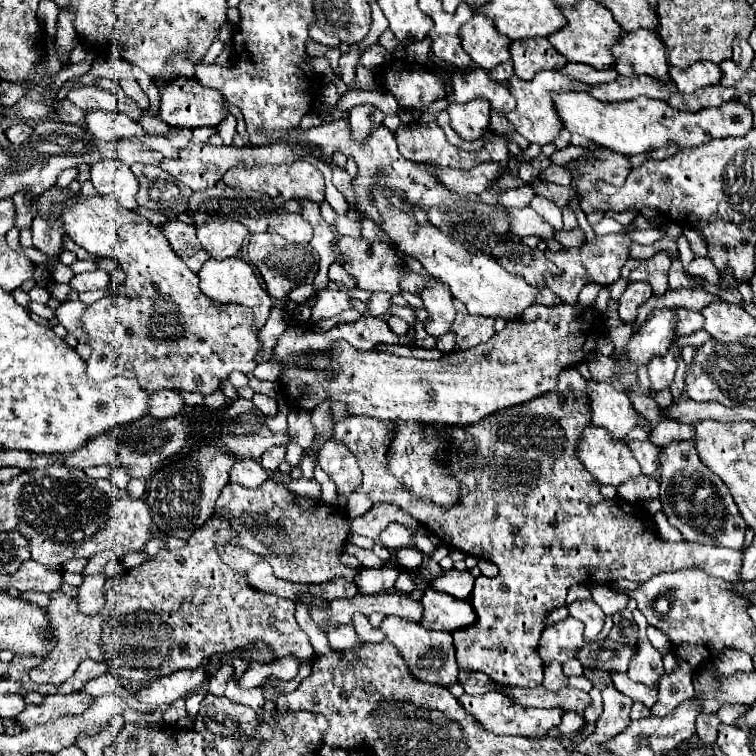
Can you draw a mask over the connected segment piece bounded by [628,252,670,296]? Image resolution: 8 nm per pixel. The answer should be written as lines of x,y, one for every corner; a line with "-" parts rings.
658,252
648,258
640,268
632,270
628,280
646,280
652,286
654,296
664,296
668,290
668,270
670,270
670,256
666,252

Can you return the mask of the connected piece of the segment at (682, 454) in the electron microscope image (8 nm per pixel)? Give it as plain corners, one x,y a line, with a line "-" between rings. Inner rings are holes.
692,440
670,442
662,448
658,478
662,512
668,522
682,532
684,540
742,550
746,524
738,512
738,506
734,504
726,484
714,472
708,472
708,468
700,462
-
678,504
688,504
688,508
680,506
682,514
678,514
-
688,522
692,522
692,526
688,526
-
712,522
718,526
712,526

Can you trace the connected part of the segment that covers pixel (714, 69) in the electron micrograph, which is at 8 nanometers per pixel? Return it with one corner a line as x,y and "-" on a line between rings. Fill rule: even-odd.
698,60
698,62
690,64
690,68
670,66
670,78
676,82
676,86
682,94
692,94
694,90
698,90
702,86
718,84
722,78
722,68
714,62

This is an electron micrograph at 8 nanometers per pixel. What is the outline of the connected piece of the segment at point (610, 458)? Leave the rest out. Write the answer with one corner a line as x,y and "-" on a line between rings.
588,426
578,444
578,456
586,470
600,482
600,486
618,488
626,480
642,474
634,456
620,440
610,440
608,432
598,426

